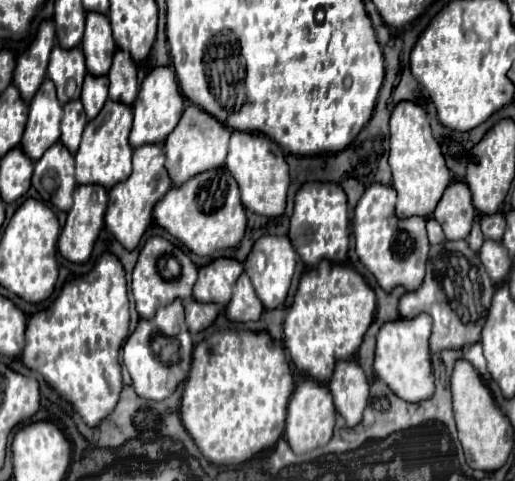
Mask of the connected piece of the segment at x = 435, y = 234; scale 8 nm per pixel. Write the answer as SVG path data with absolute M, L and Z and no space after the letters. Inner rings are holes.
M433 217L427 219L427 235L429 235L429 241L431 241L431 243L445 241L445 235L443 235L443 231L441 231L441 225L439 225Z

